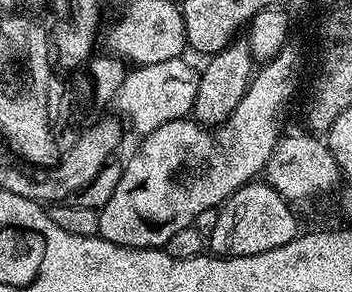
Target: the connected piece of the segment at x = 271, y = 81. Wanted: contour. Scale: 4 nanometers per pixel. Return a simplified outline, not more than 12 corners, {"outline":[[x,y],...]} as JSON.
{"outline":[[301,57],[256,70],[222,125],[163,123],[100,237],[159,249],[264,170]]}

